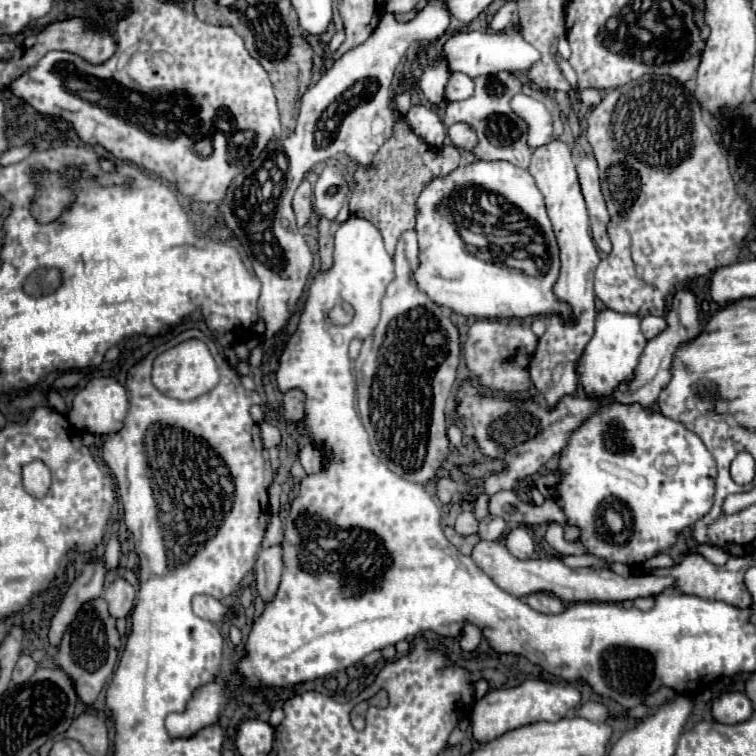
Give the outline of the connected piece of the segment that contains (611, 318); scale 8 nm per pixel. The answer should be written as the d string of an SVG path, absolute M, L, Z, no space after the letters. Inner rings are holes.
M610 308L598 312L596 332L584 350L584 360L580 360L580 382L584 390L602 398L608 396L620 382L632 380L644 344L646 338L640 332L640 318L636 314L620 314Z

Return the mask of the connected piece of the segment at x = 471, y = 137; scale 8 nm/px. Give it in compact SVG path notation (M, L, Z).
M454 124L454 138L452 138L452 142L458 148L472 150L476 146L476 134L468 126L464 126L464 124Z

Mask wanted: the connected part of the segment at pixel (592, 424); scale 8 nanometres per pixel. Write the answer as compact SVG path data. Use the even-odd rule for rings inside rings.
M638 404L602 406L572 434L562 452L558 470L564 474L558 494L564 502L568 522L582 530L580 542L588 548L588 552L608 562L624 562L628 566L644 562L660 550L670 548L684 528L692 526L712 508L716 462L702 440L680 422L666 418L660 412L652 414ZM610 510L618 512L618 520L608 522L606 516Z

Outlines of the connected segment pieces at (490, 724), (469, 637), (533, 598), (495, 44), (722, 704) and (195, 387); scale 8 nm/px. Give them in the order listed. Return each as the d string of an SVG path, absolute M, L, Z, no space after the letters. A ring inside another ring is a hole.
M526 680L512 690L494 690L484 698L480 698L472 708L472 732L476 740L488 742L520 726L528 726L542 720L558 722L560 718L566 716L568 710L576 708L580 700L582 694L578 688L558 684L558 682L546 682L546 680Z
M468 624L468 626L464 626L462 636L460 636L460 648L464 652L474 652L480 646L480 638L482 638L480 636L480 630L476 626Z
M534 592L534 594L526 596L526 604L542 614L556 614L566 608L566 604L560 598L556 598L554 594L548 594L548 592Z
M516 26L506 30L506 32L472 32L472 30L462 30L452 36L448 36L440 56L440 60L446 60L448 70L454 72L464 72L470 78L482 76L482 74L492 74L492 72L526 72L534 62L540 60L540 52L532 48L524 38L518 34Z
M722 692L712 702L712 716L720 724L738 724L748 720L752 704L744 692Z
M186 340L160 354L153 363L152 384L166 396L176 400L194 400L218 384L218 368L202 340Z

